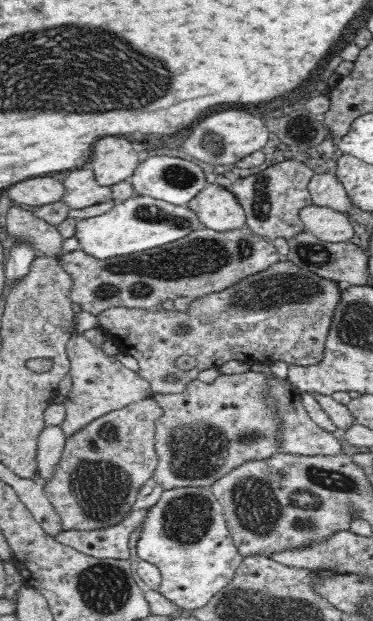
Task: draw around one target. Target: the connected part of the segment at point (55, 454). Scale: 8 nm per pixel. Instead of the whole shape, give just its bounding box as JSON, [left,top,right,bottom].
[37,425,67,483]

